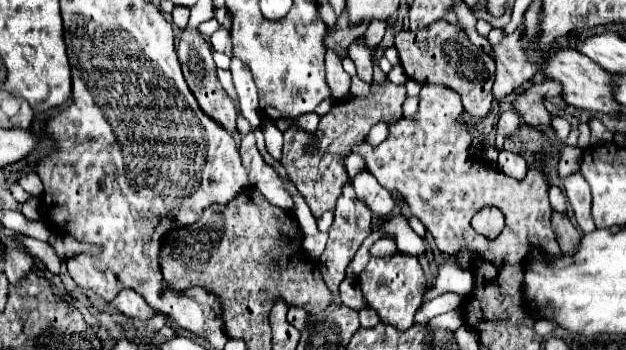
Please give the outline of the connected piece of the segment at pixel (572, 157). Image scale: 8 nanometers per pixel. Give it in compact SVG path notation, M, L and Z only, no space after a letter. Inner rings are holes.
M566 147L566 149L562 149L562 157L560 157L560 163L558 163L560 177L568 177L568 175L572 175L572 173L578 171L580 153L582 153L582 149L578 149L578 147Z

